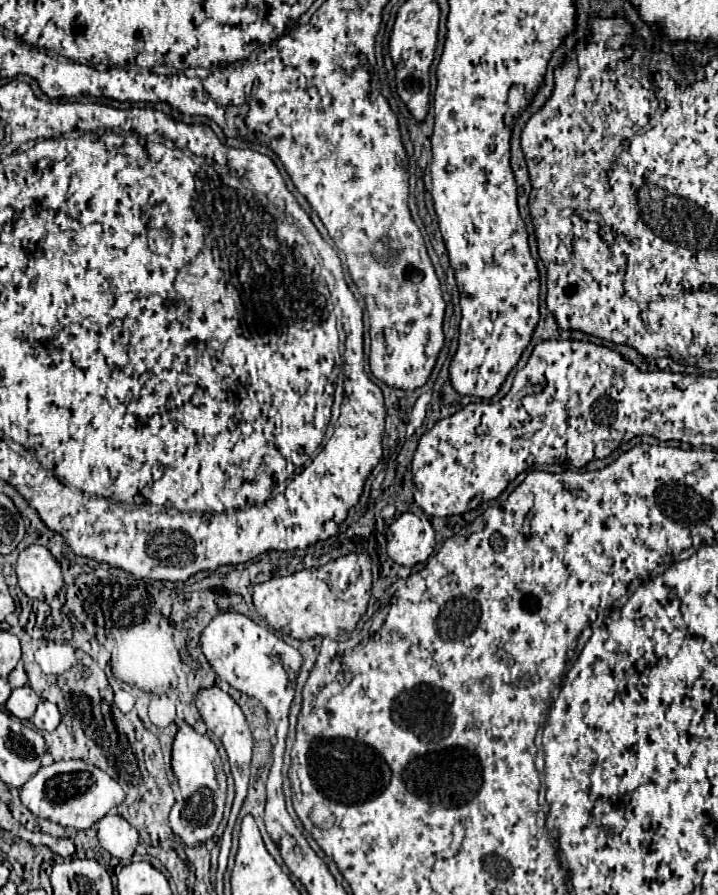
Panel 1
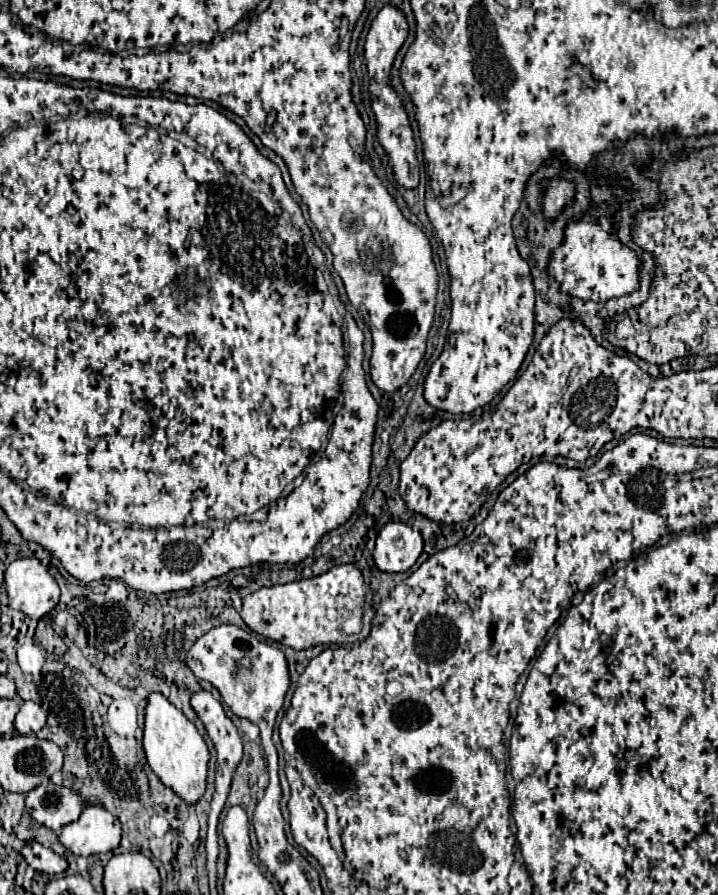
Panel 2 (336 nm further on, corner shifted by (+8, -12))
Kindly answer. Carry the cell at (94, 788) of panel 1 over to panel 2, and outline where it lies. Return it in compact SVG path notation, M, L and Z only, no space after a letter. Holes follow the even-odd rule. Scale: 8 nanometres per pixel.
M43 783L35 789L31 789L25 797L25 809L27 813L41 825L59 831L65 823L71 823L81 815L83 811L83 799L67 789L59 787L55 783Z

